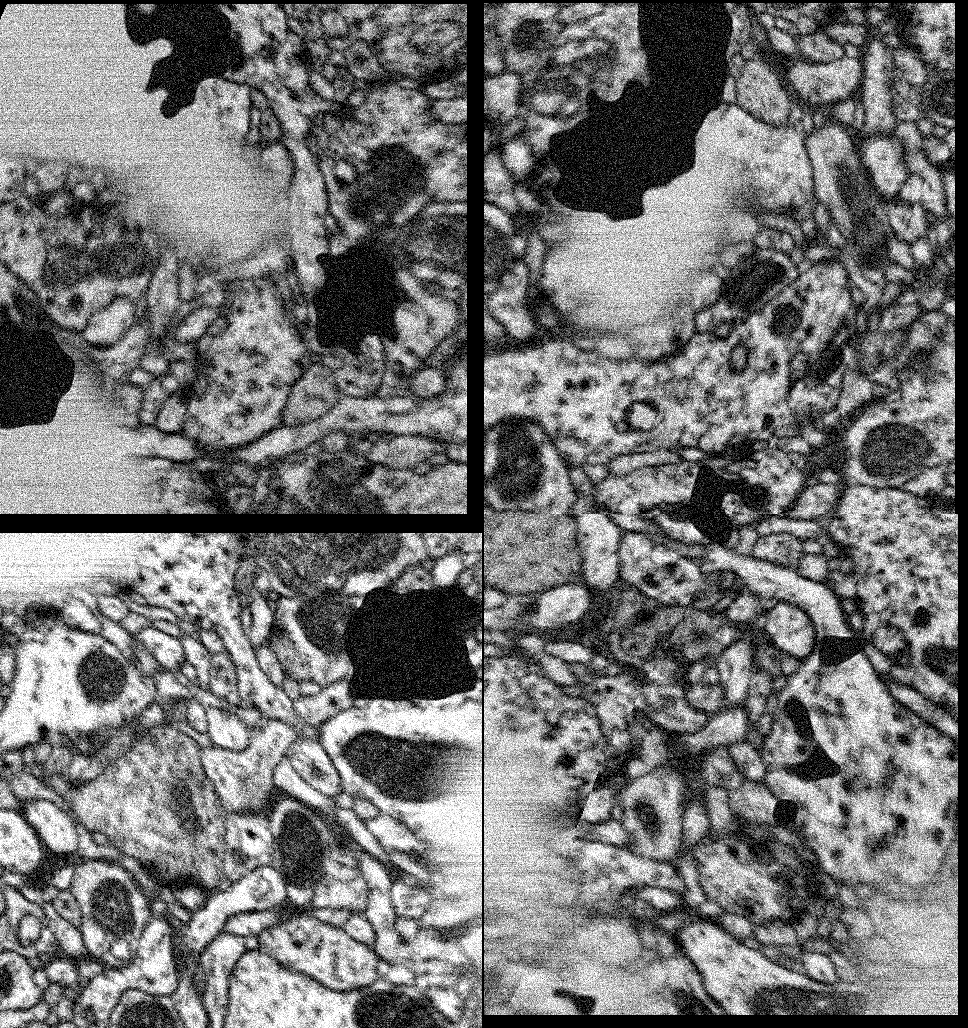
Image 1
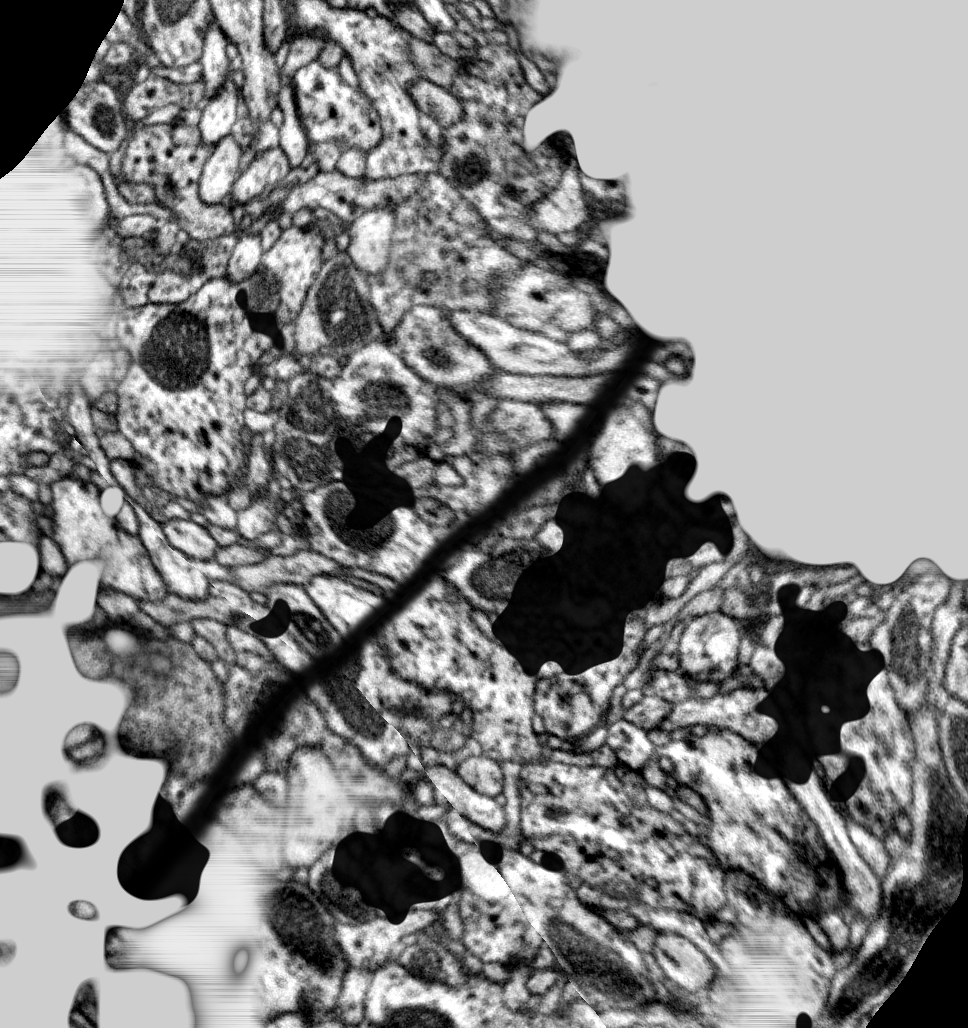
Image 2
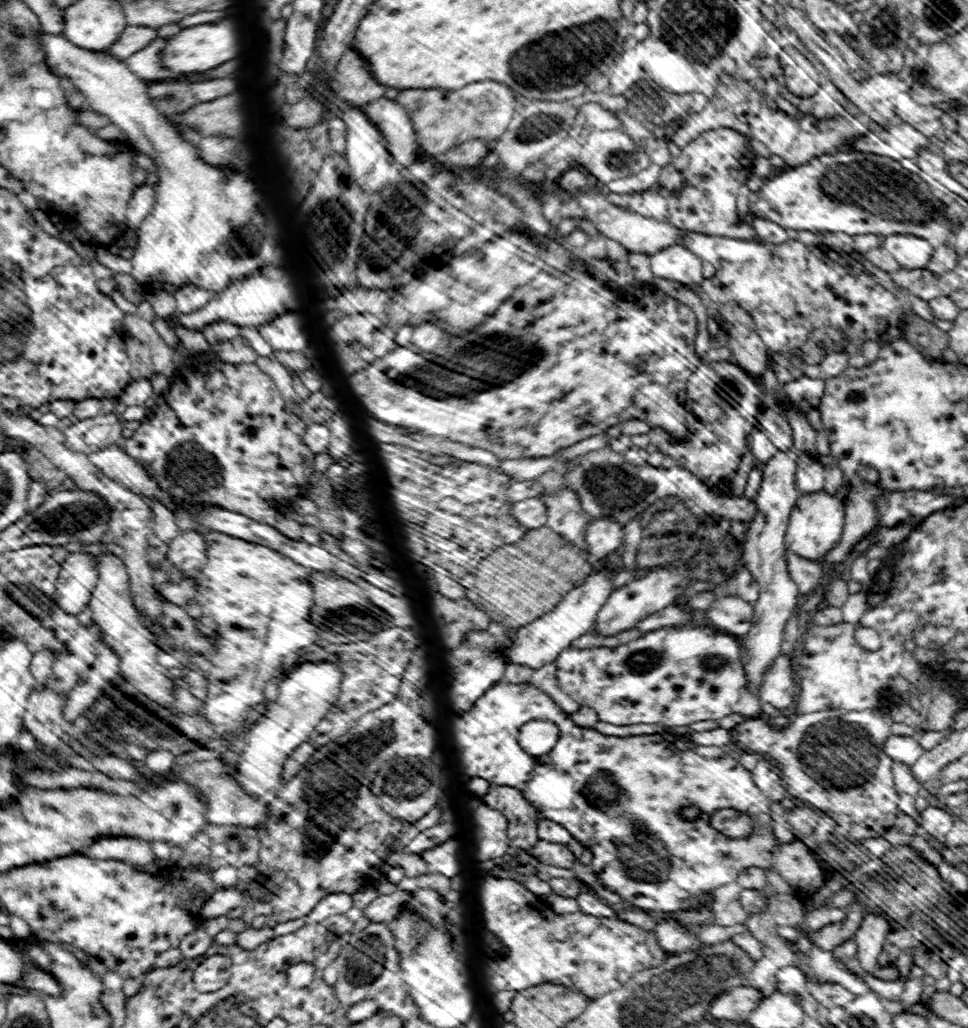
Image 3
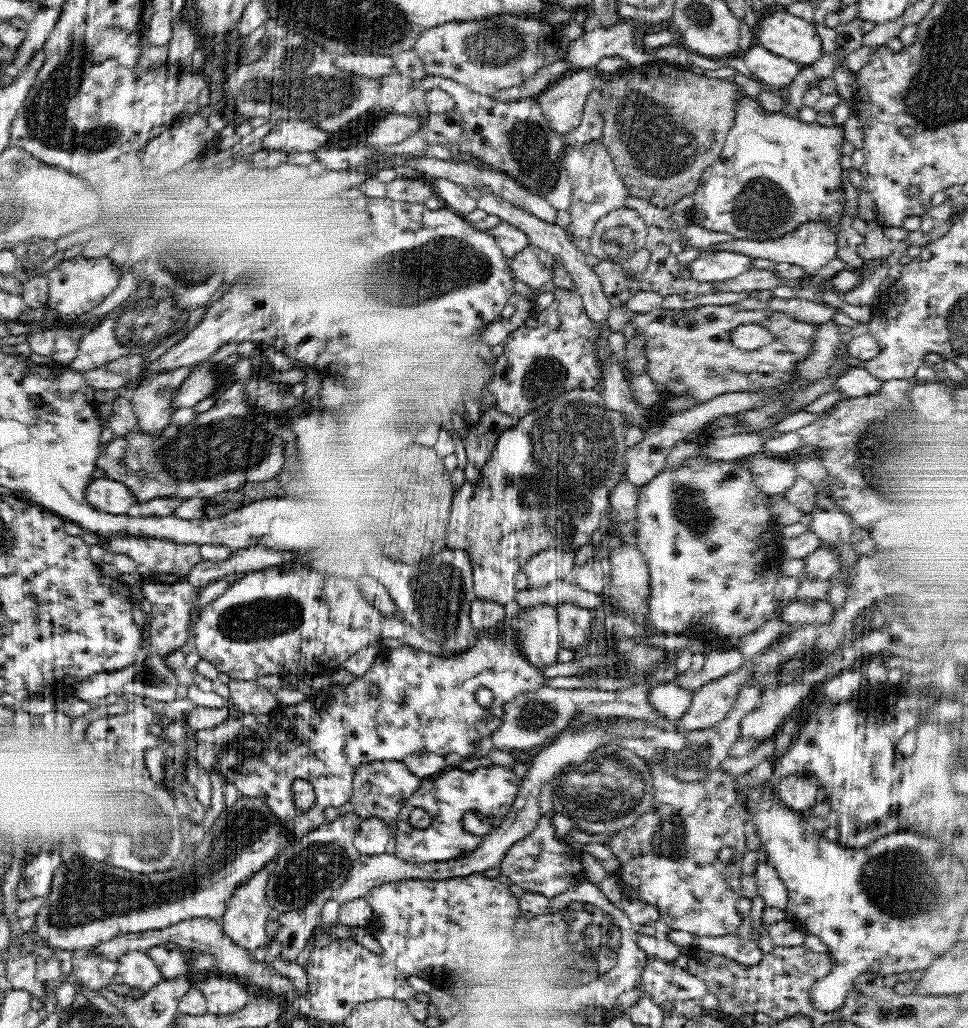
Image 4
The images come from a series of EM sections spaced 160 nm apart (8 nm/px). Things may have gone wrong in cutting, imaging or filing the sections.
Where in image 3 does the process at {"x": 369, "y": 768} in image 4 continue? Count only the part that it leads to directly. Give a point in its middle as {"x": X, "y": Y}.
{"x": 522, "y": 819}

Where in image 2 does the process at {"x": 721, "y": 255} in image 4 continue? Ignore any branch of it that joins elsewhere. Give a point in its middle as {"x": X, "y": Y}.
{"x": 190, "y": 538}

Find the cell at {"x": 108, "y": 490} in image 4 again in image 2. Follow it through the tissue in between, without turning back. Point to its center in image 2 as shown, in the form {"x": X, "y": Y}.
{"x": 709, "y": 645}

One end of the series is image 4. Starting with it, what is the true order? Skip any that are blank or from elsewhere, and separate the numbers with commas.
4, 1, 3, 2

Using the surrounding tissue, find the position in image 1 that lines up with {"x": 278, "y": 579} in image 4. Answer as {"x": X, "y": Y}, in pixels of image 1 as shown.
{"x": 676, "y": 541}

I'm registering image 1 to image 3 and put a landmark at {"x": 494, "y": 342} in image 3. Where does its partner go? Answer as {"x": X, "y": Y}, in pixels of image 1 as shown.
{"x": 416, "y": 779}

